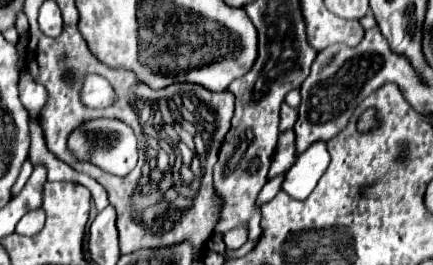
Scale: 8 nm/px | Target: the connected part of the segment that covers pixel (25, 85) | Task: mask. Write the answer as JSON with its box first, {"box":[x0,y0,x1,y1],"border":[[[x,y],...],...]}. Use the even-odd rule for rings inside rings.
{"box":[19,71,47,117],"border":[[[23,71],[19,77],[19,97],[21,97],[21,103],[25,105],[25,109],[29,113],[33,113],[35,117],[39,117],[39,111],[47,101],[47,93],[45,93],[45,87],[35,83],[27,71]]]}

